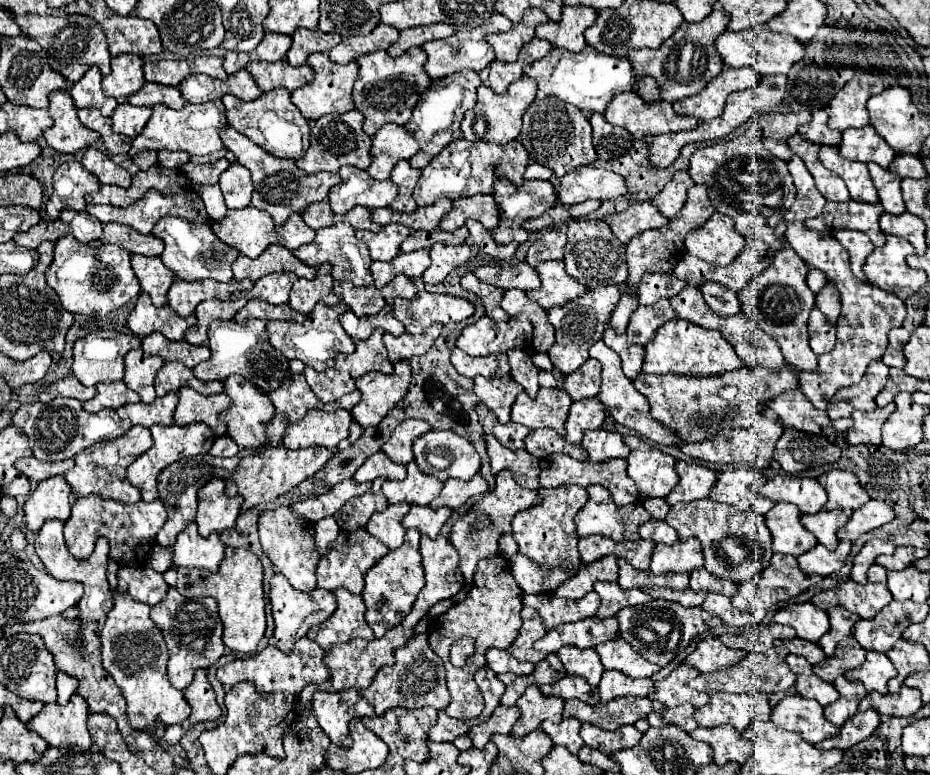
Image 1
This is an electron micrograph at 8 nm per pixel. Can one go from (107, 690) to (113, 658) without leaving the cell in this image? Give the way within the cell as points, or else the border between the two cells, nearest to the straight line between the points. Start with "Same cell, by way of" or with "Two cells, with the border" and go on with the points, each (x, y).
Two cells, with the border (103, 665), (105, 671), (111, 675), (112, 680), (115, 680), (119, 689), (123, 692), (130, 726), (138, 730)

